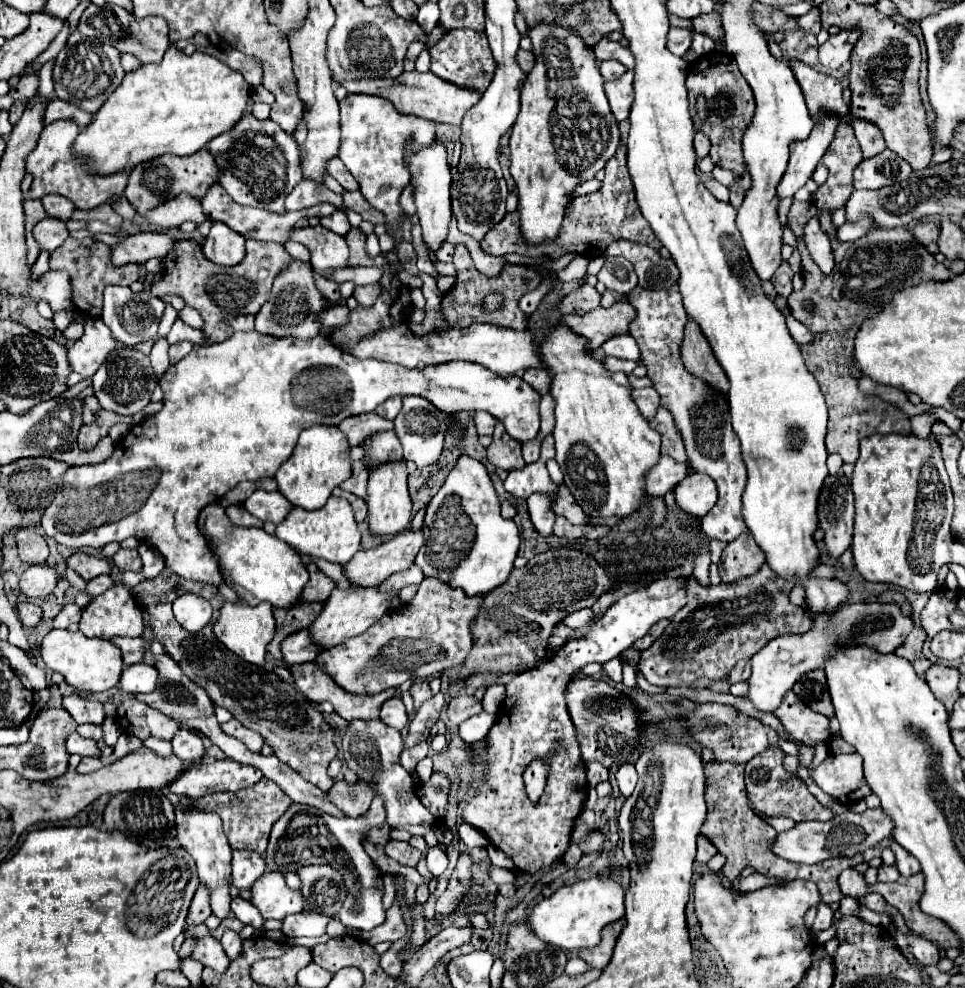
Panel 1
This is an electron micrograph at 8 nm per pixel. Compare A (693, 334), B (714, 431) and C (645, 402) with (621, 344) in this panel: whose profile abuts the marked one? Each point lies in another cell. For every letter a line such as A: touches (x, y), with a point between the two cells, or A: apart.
A: apart
B: touches (636, 343)
C: apart

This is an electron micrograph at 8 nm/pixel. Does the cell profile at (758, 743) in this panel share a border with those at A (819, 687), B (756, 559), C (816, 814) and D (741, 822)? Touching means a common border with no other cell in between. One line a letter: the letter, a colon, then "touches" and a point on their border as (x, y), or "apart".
A: apart
B: apart
C: touches (758, 754)
D: touches (731, 762)

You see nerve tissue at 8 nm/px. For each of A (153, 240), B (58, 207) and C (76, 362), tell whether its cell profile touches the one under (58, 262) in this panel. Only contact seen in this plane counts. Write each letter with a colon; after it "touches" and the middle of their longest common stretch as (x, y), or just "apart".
A: touches (120, 266)
B: apart
C: touches (93, 317)

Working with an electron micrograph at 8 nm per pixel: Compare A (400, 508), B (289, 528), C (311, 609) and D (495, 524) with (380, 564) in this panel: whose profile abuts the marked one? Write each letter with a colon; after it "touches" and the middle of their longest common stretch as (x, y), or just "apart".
A: touches (397, 533)
B: touches (351, 557)
C: apart
D: touches (421, 545)

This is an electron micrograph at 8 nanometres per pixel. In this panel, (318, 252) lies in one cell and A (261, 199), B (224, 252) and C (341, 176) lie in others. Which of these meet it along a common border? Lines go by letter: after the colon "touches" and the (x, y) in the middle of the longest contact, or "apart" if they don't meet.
A: apart
B: apart
C: apart

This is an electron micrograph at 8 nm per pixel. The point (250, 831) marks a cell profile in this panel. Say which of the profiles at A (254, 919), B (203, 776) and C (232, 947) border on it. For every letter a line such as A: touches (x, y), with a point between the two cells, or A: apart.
A: apart
B: touches (223, 791)
C: apart

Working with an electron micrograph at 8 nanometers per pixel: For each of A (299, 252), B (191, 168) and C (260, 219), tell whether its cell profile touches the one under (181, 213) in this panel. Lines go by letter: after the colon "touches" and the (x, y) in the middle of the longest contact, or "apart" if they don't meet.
A: apart
B: touches (173, 198)
C: touches (204, 210)

